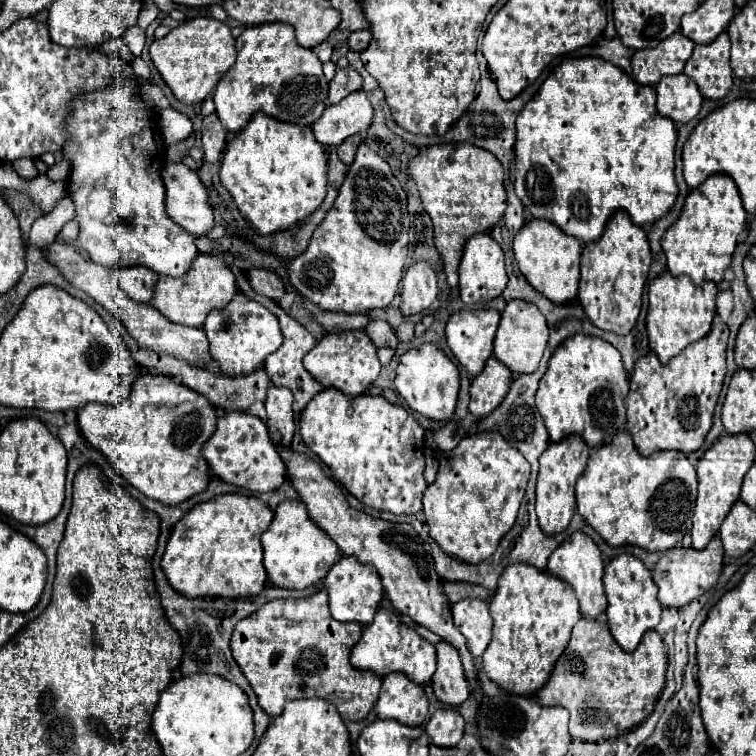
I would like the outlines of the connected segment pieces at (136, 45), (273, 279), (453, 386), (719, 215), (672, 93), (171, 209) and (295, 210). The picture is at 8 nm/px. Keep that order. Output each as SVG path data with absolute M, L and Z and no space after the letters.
M133 26L133 28L129 28L129 30L123 34L123 42L127 44L127 48L129 48L135 56L139 56L141 50L143 50L143 46L145 46L145 32L143 32L139 26Z
M253 268L253 270L249 270L249 282L257 294L269 296L271 300L279 300L285 294L283 280L275 272Z
M423 344L399 358L395 388L411 410L431 420L451 420L459 394L459 370L455 362L449 360L439 348L435 348L433 344Z
M727 174L709 176L701 186L689 192L679 218L665 230L661 238L661 246L667 256L667 270L673 276L689 276L693 284L703 284L707 280L721 282L745 224L747 212L743 210L733 178Z
M685 74L661 78L655 90L657 90L657 110L661 116L685 124L693 120L701 110L703 96L697 90L697 84L691 82L691 78Z
M169 162L169 164L165 164L165 170L161 172L161 176L165 178L165 190L167 190L167 198L165 198L167 214L179 226L183 226L189 234L193 234L195 238L201 238L209 230L213 230L213 226L215 226L215 210L209 204L209 190L203 186L197 172L187 168L183 162L177 162L177 164Z
M257 112L249 120L249 124L241 132L237 132L235 138L227 144L221 160L219 178L221 186L231 194L233 202L237 204L241 216L251 222L259 234L273 234L291 228L319 208L325 198L327 186L327 154L309 128L281 122L277 118Z

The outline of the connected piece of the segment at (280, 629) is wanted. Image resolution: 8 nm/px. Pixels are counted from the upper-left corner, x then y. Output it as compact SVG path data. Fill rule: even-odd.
M319 590L317 594L301 600L267 602L261 610L257 610L257 614L243 618L233 630L231 650L243 674L247 676L251 688L255 690L261 708L269 716L281 714L281 708L287 700L319 696L333 702L345 722L357 722L363 720L375 706L381 688L381 676L369 670L357 670L349 662L349 650L359 642L361 630L363 626L357 622L337 622L335 618L331 618L327 606L327 594L325 590Z

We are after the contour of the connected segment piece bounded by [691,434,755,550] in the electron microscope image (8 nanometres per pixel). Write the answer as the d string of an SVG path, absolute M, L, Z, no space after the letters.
M723 434L713 442L713 446L699 458L697 462L697 478L699 478L699 496L693 512L693 548L703 550L707 542L719 532L727 510L739 500L739 490L745 472L755 462L755 444L749 434Z

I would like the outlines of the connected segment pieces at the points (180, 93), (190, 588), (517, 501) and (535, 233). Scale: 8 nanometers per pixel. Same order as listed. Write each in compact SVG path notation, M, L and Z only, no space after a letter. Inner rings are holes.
M191 18L173 28L165 38L155 40L149 48L151 60L165 84L183 104L197 104L213 94L221 76L231 70L237 60L235 38L229 26L215 18Z
M219 494L191 508L175 526L161 560L169 584L189 598L253 596L267 584L261 534L273 520L271 508L255 496Z
M499 432L465 436L457 448L439 452L437 460L437 478L423 496L431 538L449 556L463 562L481 562L495 552L499 540L515 524L529 482L529 462Z
M535 218L525 222L525 226L513 238L513 252L523 276L545 298L557 304L565 304L577 296L581 242L565 234L557 224L549 220L535 220Z

